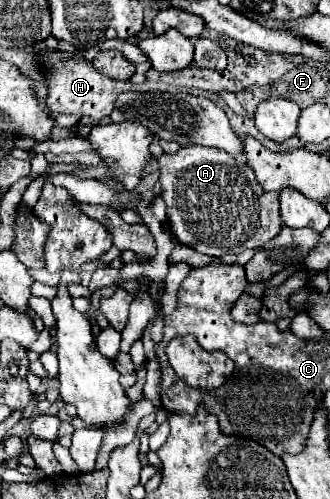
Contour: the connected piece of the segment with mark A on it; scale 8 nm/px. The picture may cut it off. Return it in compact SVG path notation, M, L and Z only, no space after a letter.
M190 145L182 147L176 155L162 155L160 171L162 199L166 201L170 231L182 245L192 247L198 253L222 257L228 253L242 253L244 249L258 249L282 229L278 193L264 193L252 167L246 165L246 161L238 161L218 149Z

